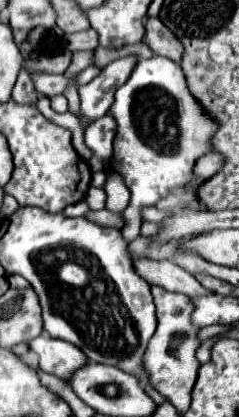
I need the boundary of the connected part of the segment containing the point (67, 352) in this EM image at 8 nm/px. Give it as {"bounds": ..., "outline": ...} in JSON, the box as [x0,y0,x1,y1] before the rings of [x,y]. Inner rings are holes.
{"bounds":[30,334,88,382],"outline":[[[40,334],[30,344],[30,350],[38,354],[40,358],[40,370],[58,376],[64,382],[70,382],[72,374],[88,364],[88,358],[74,346],[64,340],[50,338],[46,334]]]}

